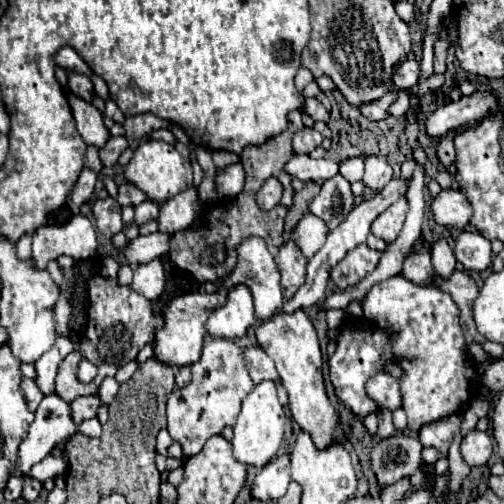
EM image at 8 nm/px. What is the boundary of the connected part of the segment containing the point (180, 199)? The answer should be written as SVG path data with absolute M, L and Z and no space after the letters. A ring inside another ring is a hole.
M189 188L185 192L181 192L181 196L175 196L173 200L165 202L159 210L159 232L167 232L167 234L175 234L185 230L195 214L195 190Z

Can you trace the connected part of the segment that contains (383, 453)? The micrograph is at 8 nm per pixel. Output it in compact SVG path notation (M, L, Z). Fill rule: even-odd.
M393 436L393 438L379 442L371 452L371 470L375 472L377 482L383 486L389 486L389 484L397 482L399 478L411 476L417 470L417 466L421 464L421 450L423 450L421 442L411 436Z

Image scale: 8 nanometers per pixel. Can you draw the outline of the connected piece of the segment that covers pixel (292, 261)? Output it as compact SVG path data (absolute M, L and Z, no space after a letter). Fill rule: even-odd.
M289 240L279 248L275 262L277 262L277 268L281 272L283 298L289 300L299 290L299 286L305 282L307 258L301 254L299 246L293 240Z

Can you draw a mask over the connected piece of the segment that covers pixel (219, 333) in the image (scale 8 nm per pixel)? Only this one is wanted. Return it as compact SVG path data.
M237 286L227 292L227 304L213 310L207 320L207 332L213 338L241 338L255 324L253 298L249 288Z

